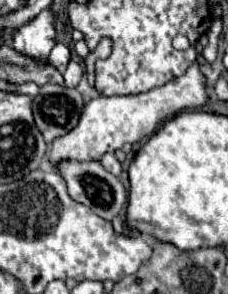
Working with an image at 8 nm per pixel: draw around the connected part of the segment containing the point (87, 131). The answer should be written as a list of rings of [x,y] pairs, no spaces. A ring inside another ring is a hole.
[[[197,60],[177,79],[167,81],[163,87],[153,87],[151,91],[139,95],[125,95],[125,97],[97,97],[91,99],[83,111],[81,119],[75,129],[67,135],[61,135],[51,143],[49,161],[55,167],[59,159],[75,159],[75,161],[99,161],[103,153],[113,153],[115,149],[123,147],[125,143],[137,143],[143,137],[155,133],[157,125],[163,123],[167,117],[173,117],[177,111],[195,109],[207,103],[205,79],[199,73]]]

